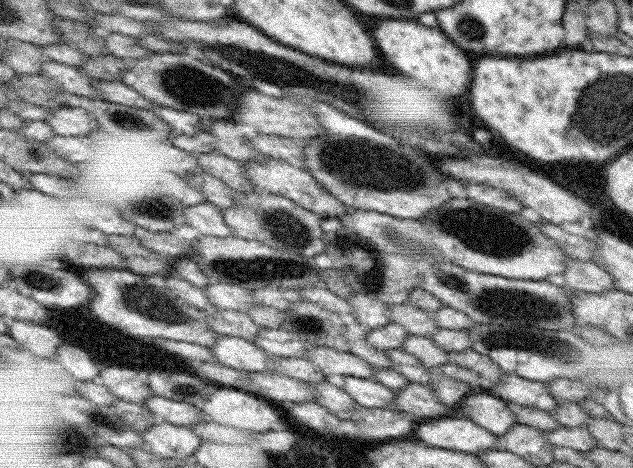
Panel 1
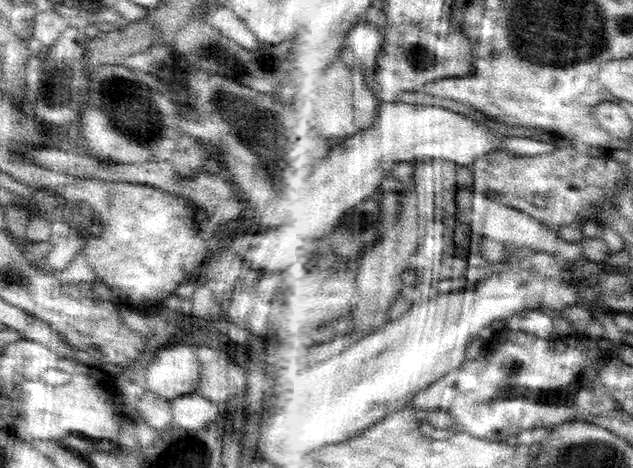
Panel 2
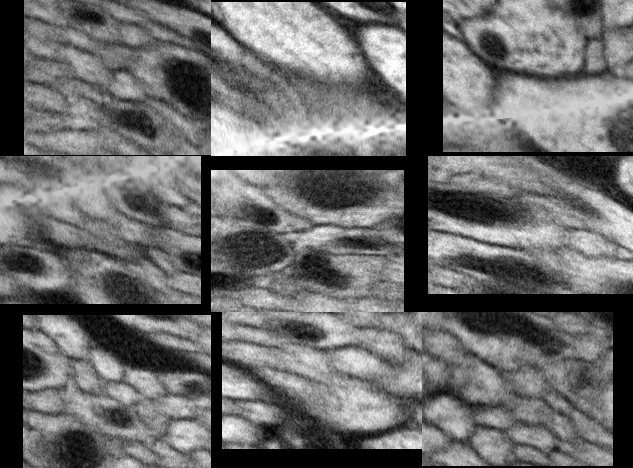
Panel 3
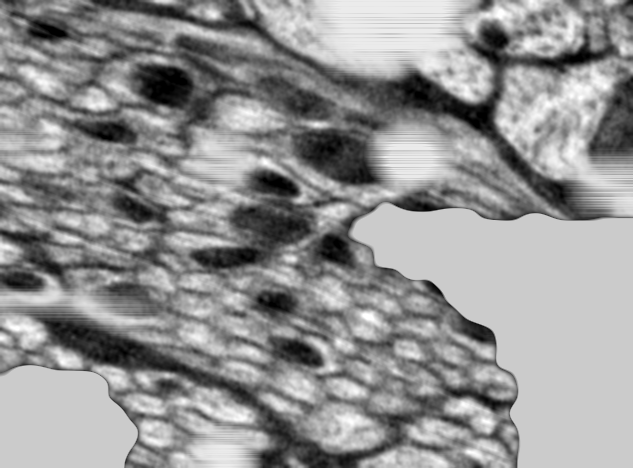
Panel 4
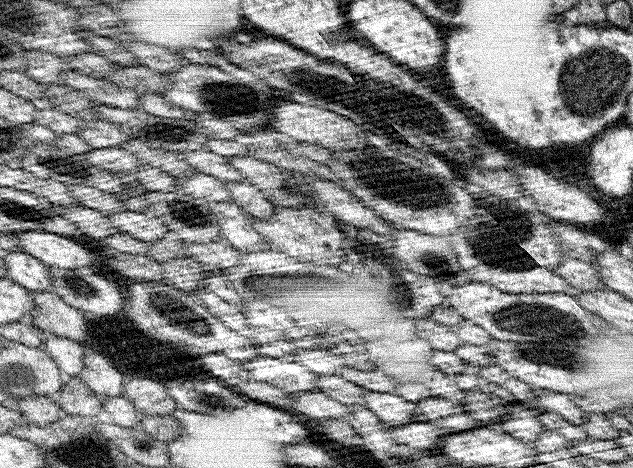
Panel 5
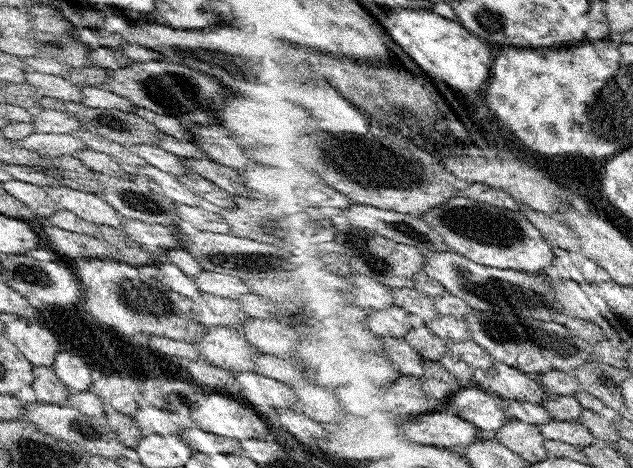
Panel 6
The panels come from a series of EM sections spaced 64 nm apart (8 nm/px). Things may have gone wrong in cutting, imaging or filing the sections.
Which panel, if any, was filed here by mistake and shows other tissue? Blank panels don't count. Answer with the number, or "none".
2

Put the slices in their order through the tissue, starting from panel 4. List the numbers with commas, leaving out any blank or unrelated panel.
4, 3, 6, 1, 5

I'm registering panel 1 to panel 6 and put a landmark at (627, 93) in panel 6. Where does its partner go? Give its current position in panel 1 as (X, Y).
(613, 102)

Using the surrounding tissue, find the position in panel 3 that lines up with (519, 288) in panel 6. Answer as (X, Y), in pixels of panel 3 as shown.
(535, 267)

